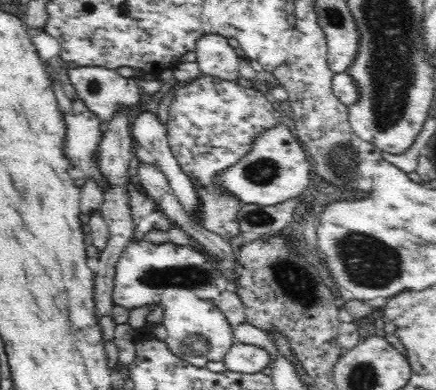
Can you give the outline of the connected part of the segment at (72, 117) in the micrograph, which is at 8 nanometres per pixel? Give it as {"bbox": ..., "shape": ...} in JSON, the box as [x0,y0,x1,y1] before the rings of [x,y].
{"bbox":[63,99,106,189],"shape":[[[80,99],[73,102],[72,111],[63,116],[67,130],[65,155],[74,167],[81,168],[88,177],[98,180],[104,189],[106,179],[94,161],[105,128],[103,122]]]}

